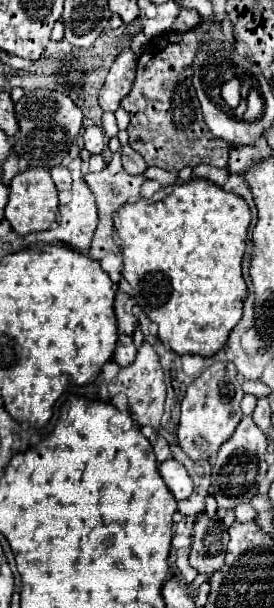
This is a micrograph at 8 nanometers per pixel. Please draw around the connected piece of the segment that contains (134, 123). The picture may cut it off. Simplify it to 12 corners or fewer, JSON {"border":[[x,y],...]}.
{"border":[[221,24],[169,32],[139,58],[129,146],[147,166],[227,166],[191,62]]}

